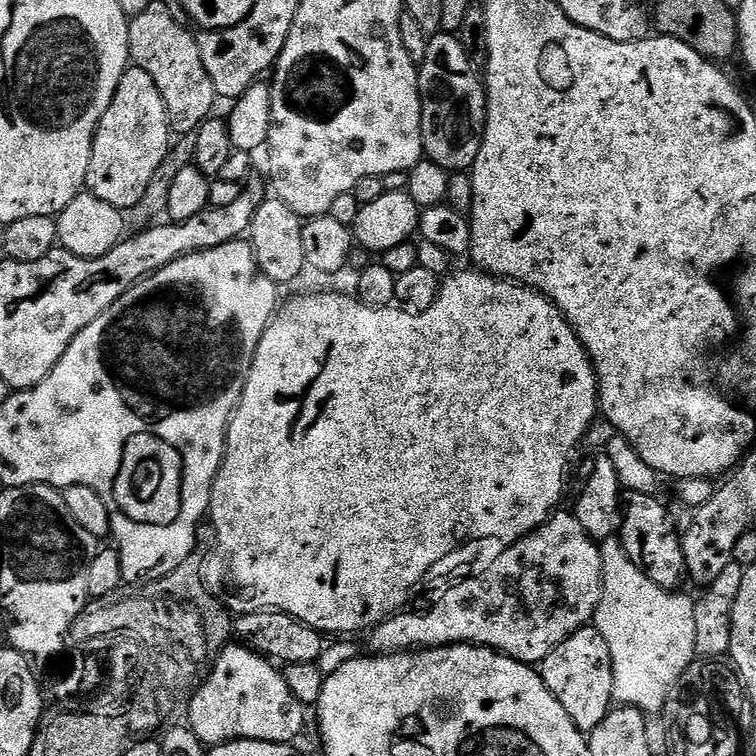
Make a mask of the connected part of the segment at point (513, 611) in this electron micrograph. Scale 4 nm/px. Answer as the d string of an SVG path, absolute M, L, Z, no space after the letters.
M557 510L552 513L551 518L545 521L545 524L538 529L529 531L526 538L518 542L512 540L502 540L499 534L494 534L490 542L482 542L479 548L465 551L463 554L457 554L453 548L450 548L452 559L445 560L441 556L436 556L437 564L428 567L420 575L420 580L410 580L404 578L404 588L396 588L396 598L398 604L392 611L384 612L380 616L380 624L371 629L372 648L371 651L376 654L387 654L390 652L406 652L409 650L419 650L421 648L446 648L449 644L475 644L481 648L492 648L495 652L502 652L505 656L514 658L523 664L538 666L570 634L574 634L579 628L591 625L596 615L596 607L600 601L600 591L602 590L602 554L600 553L600 544L593 540L590 534L582 528L581 522L571 512Z

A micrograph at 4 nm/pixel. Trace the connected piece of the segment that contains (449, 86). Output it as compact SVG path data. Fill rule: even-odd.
M443 30L429 36L426 58L418 65L424 154L451 173L467 173L478 158L488 113L488 96L477 65L466 54L459 35Z

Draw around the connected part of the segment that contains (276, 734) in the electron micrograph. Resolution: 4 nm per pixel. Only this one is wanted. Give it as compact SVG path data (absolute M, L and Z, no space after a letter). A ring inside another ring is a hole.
M232 642L221 649L211 668L212 673L203 677L203 683L187 705L187 723L201 744L215 746L235 740L291 744L297 739L295 736L304 728L306 708L290 694L283 671L273 661L239 642Z

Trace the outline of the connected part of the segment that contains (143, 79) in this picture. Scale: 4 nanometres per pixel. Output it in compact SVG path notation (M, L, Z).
M129 67L118 82L118 90L111 93L106 114L102 114L100 125L90 154L87 191L110 202L110 206L131 210L146 192L150 178L157 173L170 149L170 125L168 111L154 86L154 78L146 70Z

